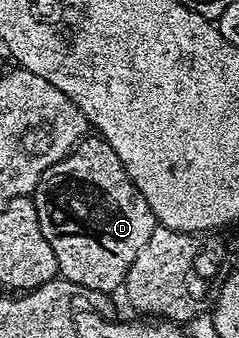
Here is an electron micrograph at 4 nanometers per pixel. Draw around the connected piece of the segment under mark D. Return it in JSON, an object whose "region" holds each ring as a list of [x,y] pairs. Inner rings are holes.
{"region":[[[99,136],[81,138],[79,144],[66,157],[58,160],[58,164],[51,166],[40,177],[40,183],[38,183],[34,191],[34,201],[38,212],[38,224],[42,224],[42,236],[46,236],[46,240],[50,240],[50,248],[54,248],[56,269],[59,277],[70,280],[79,286],[85,286],[88,290],[119,291],[123,287],[125,280],[128,279],[130,264],[134,264],[134,256],[138,256],[138,252],[142,252],[142,244],[146,244],[146,240],[150,240],[150,232],[154,232],[154,228],[158,224],[150,204],[146,204],[146,196],[142,196],[142,192],[138,192],[138,188],[132,183],[126,168],[122,164],[122,160],[118,160],[118,152],[114,152],[114,148],[110,148],[110,144],[106,144],[103,138]]]}

